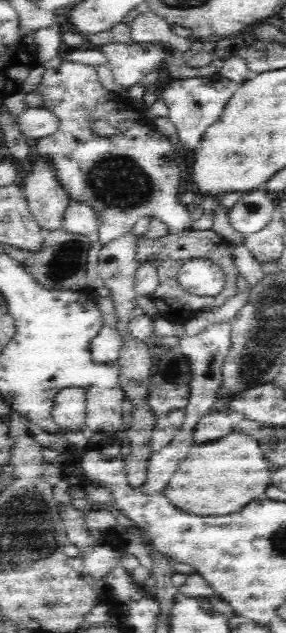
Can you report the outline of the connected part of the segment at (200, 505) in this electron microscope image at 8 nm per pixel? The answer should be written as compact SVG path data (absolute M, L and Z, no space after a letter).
M227 433L218 441L192 445L188 457L166 487L166 497L180 509L194 515L222 515L242 509L252 499L262 499L270 486L270 465L254 441L246 433Z

